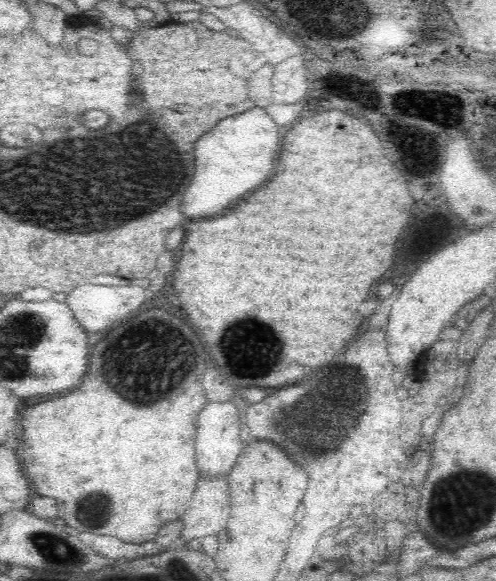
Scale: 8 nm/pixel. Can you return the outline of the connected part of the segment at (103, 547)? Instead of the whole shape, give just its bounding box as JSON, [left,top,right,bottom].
[76,532,161,560]

